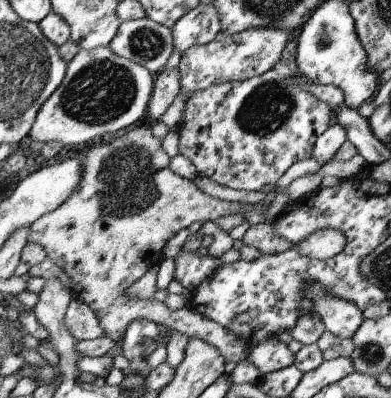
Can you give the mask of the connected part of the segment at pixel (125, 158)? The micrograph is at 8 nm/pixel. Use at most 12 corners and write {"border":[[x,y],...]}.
{"border":[[152,124],[88,147],[81,185],[26,240],[114,343],[146,319],[251,347],[185,305],[124,289],[228,202],[169,169]]}

